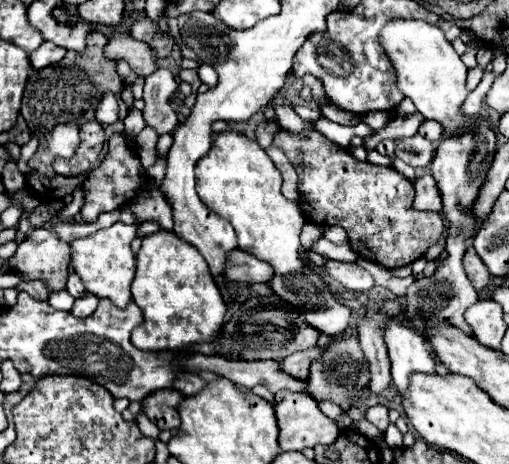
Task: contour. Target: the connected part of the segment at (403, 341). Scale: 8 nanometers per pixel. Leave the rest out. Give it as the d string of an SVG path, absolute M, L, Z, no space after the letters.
M390 322L386 326L386 344L392 362L392 380L400 396L410 388L410 374L436 374L436 362L420 334L412 328Z

